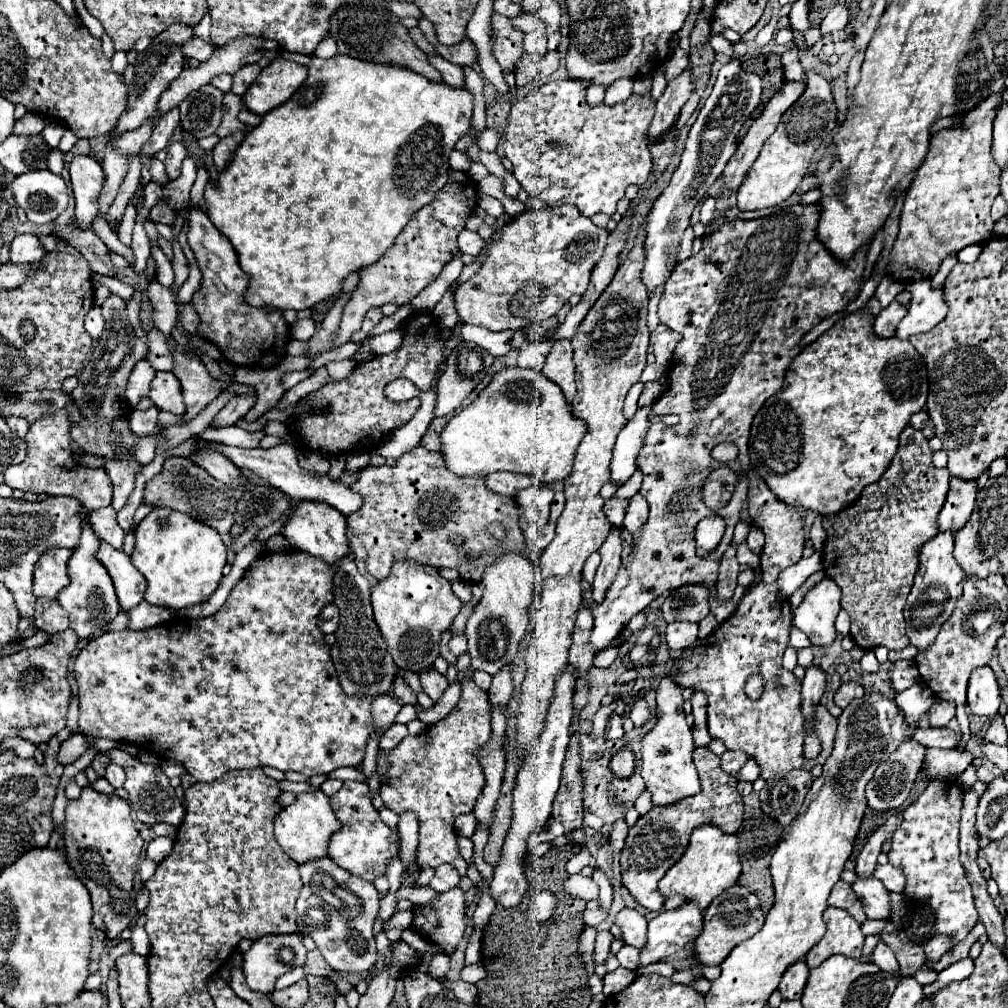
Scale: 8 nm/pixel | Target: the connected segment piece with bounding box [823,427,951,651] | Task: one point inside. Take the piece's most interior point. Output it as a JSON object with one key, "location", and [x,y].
{"location":[872,550]}

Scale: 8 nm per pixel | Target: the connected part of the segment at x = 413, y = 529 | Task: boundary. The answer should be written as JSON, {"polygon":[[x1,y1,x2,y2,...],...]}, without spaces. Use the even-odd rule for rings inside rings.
{"polygon":[[415,447,409,453,405,453,403,457,397,459,395,467,365,467,359,473,359,481,351,485,353,491,357,491,363,497,363,507,347,517,349,527,353,529,353,533,363,541,365,549,367,549,367,571,377,579,385,579,391,573,391,565,395,561,407,561,413,559,421,565,431,565,431,567,451,567,451,569,461,569,463,567,463,581,467,583,477,583,483,577,483,569,495,561,497,553,507,549,511,553,523,553,525,551,525,539,523,533,519,529,519,515,517,515,517,505,513,497,507,495,499,495,499,493,491,493,485,483,483,477,475,475,475,477,459,477,455,473,451,473,443,461,441,453,435,451,427,451,425,447],[491,521,501,521,507,527,507,537,501,541,495,541,487,531,485,525,489,525],[451,533,459,533,465,537,463,547,455,549,449,543,449,535],[485,551,489,555,493,555,493,559,469,559,469,553,479,553]]}

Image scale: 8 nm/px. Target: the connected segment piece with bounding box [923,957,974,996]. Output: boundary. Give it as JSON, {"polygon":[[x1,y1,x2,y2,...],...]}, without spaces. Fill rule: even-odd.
{"polygon":[[970,957,960,960,941,971,937,981,933,984,923,986,923,993,925,996,932,995,952,981,960,981,967,978,973,972,973,969,974,961]]}

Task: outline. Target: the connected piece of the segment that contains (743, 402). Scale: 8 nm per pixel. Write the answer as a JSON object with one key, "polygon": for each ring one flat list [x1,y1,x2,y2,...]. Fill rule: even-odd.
{"polygon":[[793,205,789,209,781,209,779,213,773,213,769,217,761,219,735,219,725,221,719,225,719,229,707,229,707,239,703,241,703,249,689,257,687,261,679,263,675,273,669,277,665,291,659,301,659,319,663,325,667,325,671,331,681,331,683,337,677,343,671,359,669,369,669,383,663,393,653,405,655,415,675,415,677,423,667,425,663,421,649,425,649,431,645,435,643,447,637,455,637,469,643,473,643,485,639,493,649,503,649,519,647,523,633,533,633,551,623,561,617,579,613,581,611,589,607,591,607,597,603,603,599,603,593,609,593,633,591,643,595,647,595,653,603,647,609,647,613,637,623,631,633,615,643,611,653,599,661,597,663,593,675,591,683,585,703,585,711,593,711,613,719,623,723,623,735,607,731,605,731,599,725,603,719,603,717,599,717,575,719,575,719,561,725,553,725,549,731,543,733,529,739,521,741,507,747,499,747,477,743,473,737,491,727,507,719,511,711,511,703,499,701,489,705,483,705,477,713,469,719,469,721,463,711,457,711,449,717,443,731,441,739,447,739,457,729,463,731,469,749,469,749,429,755,413,761,409,761,405,783,387,783,377,789,367,789,363,795,359,795,355,801,353,801,339,805,333,809,333,817,323,821,323,825,317,845,309,855,297,859,295,859,283,865,269,865,255,867,245,859,249,859,253,847,261,837,261,815,237,819,221,819,205],[697,393,717,393,711,399,699,399],[723,417,725,429,717,435,709,435,709,425,713,419],[709,515,721,515,727,523,727,531,723,535,723,541,719,545,719,551,711,553,705,559,699,559,695,553,695,527,703,517]]}

